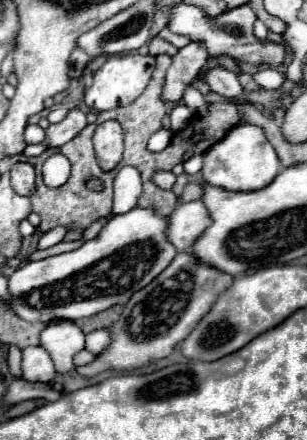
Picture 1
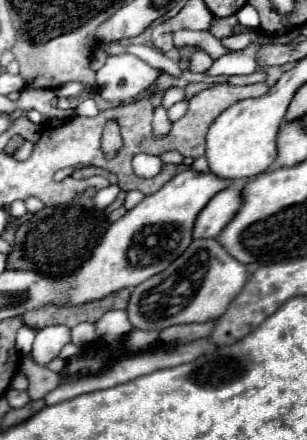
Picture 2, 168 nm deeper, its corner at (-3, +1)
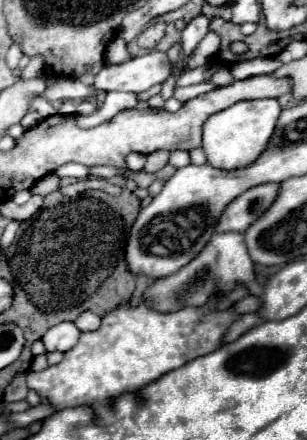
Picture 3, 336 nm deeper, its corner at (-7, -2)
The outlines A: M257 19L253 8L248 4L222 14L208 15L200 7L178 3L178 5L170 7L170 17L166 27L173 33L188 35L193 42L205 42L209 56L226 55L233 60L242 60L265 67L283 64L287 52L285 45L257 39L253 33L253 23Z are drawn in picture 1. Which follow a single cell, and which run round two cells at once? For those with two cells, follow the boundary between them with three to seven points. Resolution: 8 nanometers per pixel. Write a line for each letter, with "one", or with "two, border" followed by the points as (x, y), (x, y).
A: one

